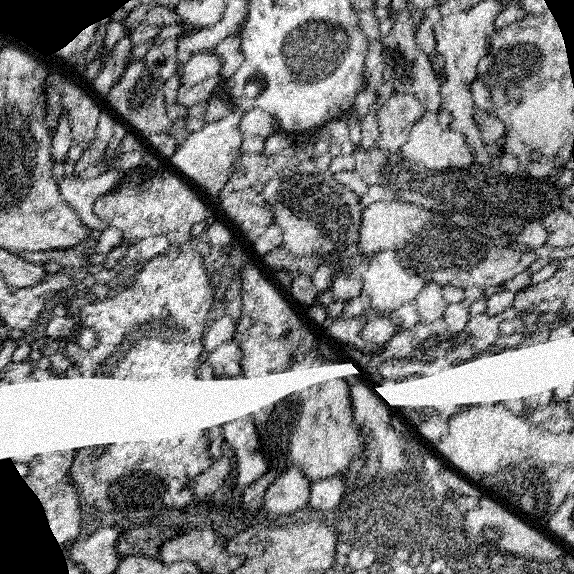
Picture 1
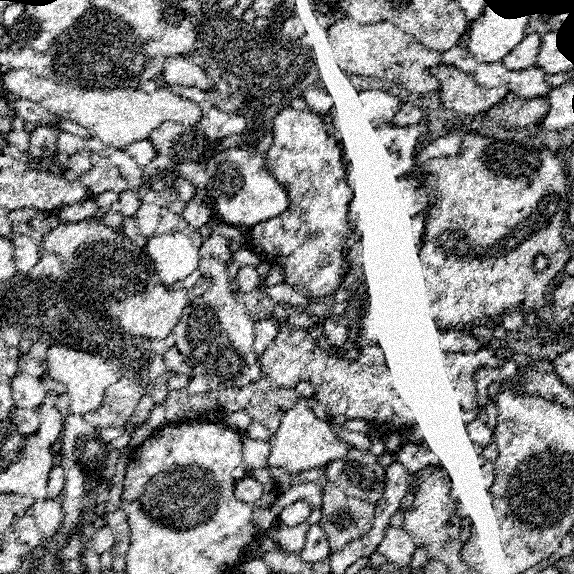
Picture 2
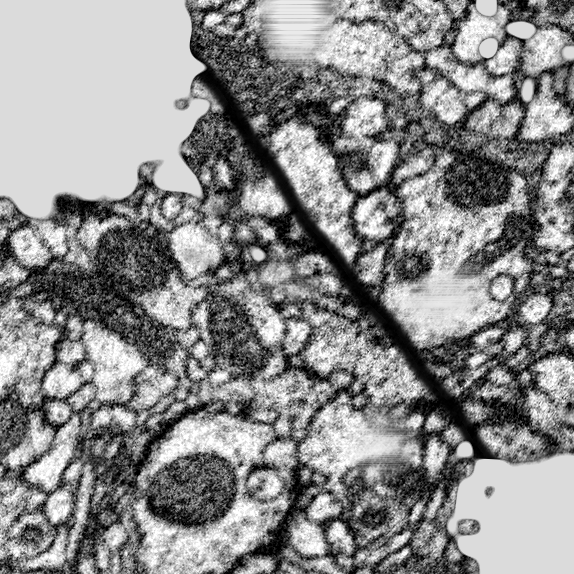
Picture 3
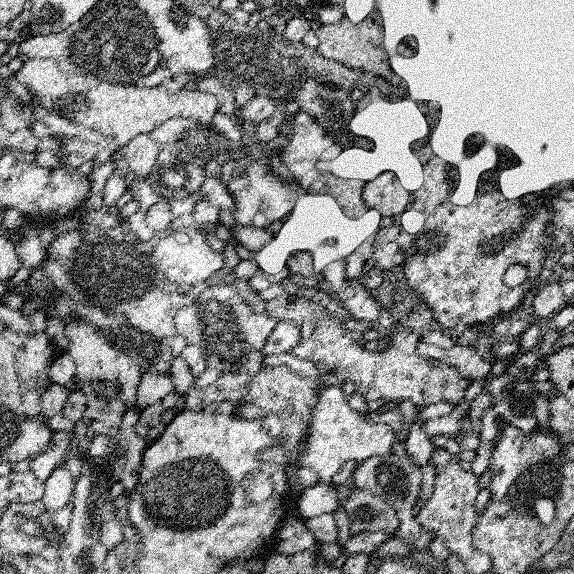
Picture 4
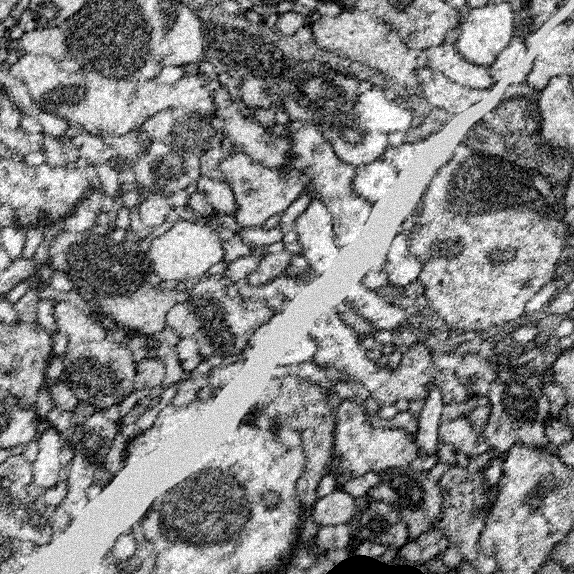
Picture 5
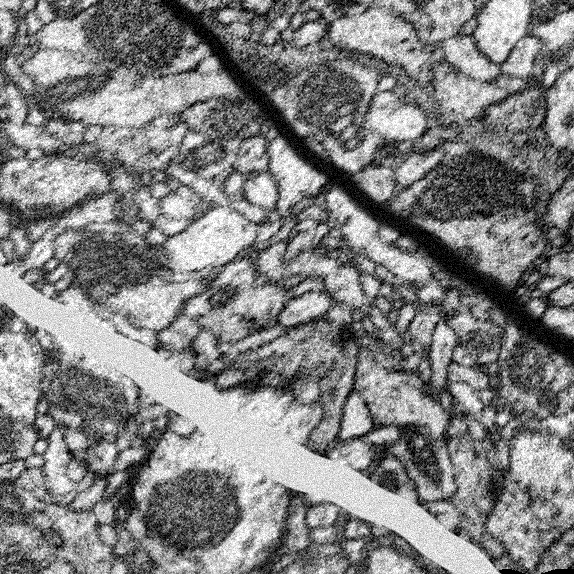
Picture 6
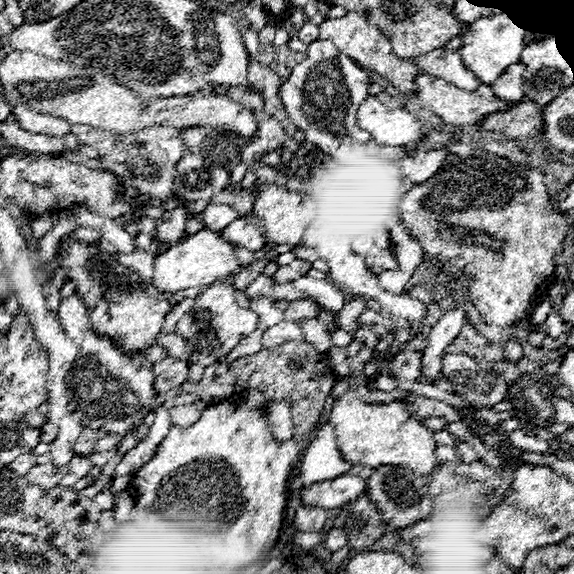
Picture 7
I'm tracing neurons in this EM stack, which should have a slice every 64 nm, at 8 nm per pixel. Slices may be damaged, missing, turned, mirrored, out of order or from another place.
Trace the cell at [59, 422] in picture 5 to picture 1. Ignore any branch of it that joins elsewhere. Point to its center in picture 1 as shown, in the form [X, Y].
[481, 94]

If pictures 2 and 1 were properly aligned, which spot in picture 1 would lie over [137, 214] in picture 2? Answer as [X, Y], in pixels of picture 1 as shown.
[442, 305]

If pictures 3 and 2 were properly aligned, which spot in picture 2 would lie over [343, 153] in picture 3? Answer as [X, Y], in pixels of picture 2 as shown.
[339, 148]

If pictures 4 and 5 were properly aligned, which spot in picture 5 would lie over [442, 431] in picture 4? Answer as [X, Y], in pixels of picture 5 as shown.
[449, 438]

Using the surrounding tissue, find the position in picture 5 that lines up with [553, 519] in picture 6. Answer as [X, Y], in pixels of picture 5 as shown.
[546, 529]

